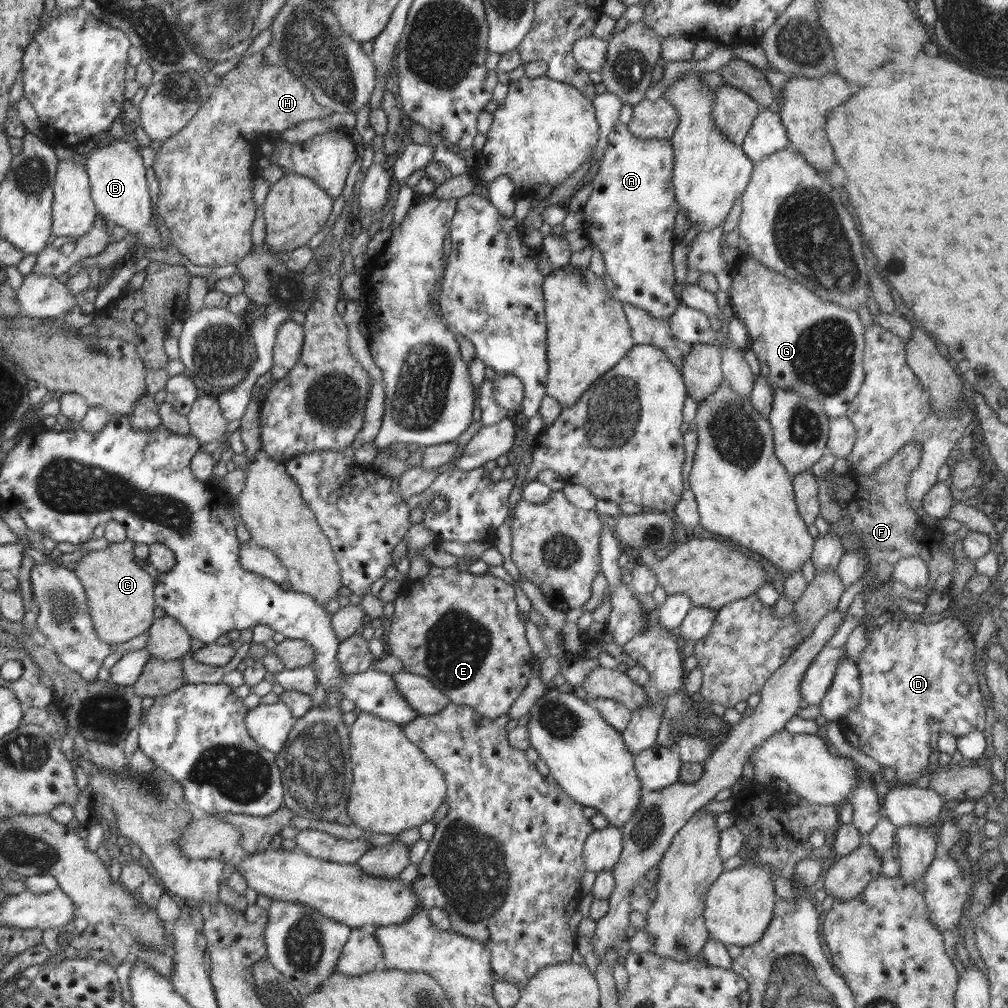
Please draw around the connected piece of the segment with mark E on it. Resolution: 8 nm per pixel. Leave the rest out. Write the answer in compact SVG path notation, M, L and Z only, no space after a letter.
M457 565L443 568L442 574L439 576L432 576L428 573L424 578L412 581L410 584L410 593L406 588L406 596L398 596L394 602L394 613L392 614L390 633L387 637L388 650L390 655L396 657L402 662L403 670L419 674L419 676L425 677L437 690L440 690L449 702L472 707L475 713L484 716L484 718L490 718L496 720L500 716L508 713L512 704L521 695L524 689L528 685L528 679L533 669L535 658L533 652L526 640L525 622L520 620L518 615L518 607L516 605L514 585L506 583L503 579L500 579L497 574L491 574L486 572L484 574L475 575L474 573L468 573L458 571Z

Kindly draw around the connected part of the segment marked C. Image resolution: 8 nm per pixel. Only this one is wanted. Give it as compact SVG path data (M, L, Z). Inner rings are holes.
M111 542L101 550L87 551L73 569L83 584L91 619L100 640L120 644L146 632L153 623L154 579L135 563L135 542Z

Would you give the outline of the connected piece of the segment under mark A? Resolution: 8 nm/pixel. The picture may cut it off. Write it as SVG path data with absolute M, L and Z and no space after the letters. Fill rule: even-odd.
M618 121L608 135L602 163L596 178L592 180L592 194L581 209L584 215L583 231L587 239L594 240L605 262L602 280L612 292L615 300L628 306L636 306L650 314L652 318L669 319L676 311L678 298L673 291L675 276L672 255L675 246L674 220L678 212L678 202L672 184L672 144L668 139L641 139Z

